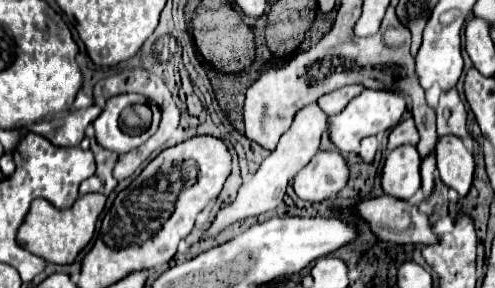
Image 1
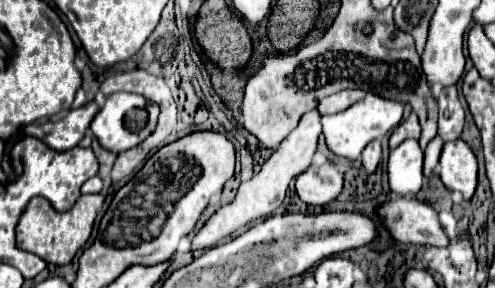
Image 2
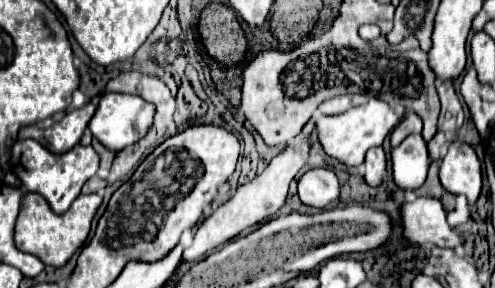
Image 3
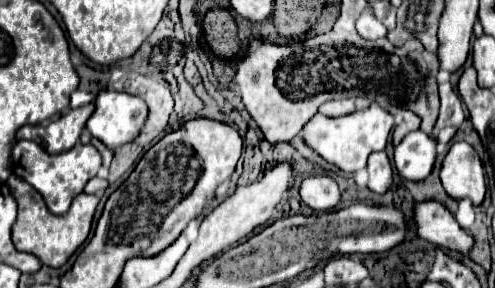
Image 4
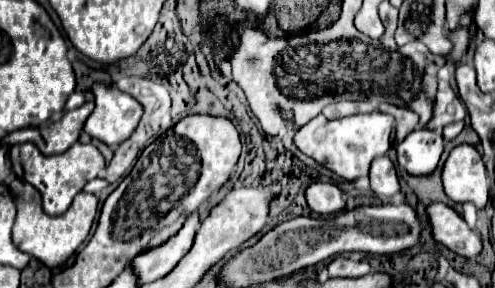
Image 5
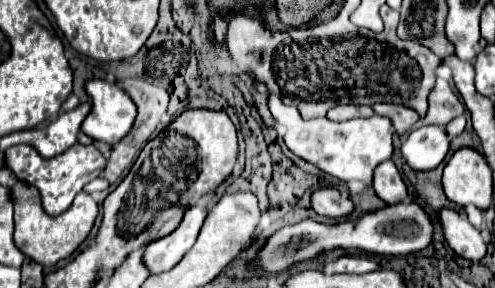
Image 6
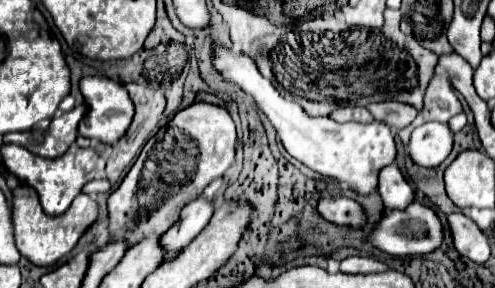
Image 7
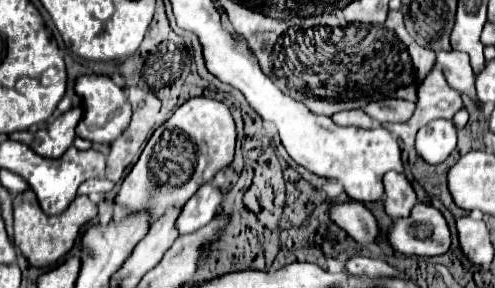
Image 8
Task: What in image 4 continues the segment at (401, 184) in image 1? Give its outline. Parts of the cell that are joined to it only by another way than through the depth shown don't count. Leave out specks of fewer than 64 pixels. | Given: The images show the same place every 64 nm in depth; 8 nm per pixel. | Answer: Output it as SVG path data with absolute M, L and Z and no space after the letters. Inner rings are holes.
M422 130L410 132L394 148L394 164L402 184L422 182L434 166L436 160L436 140L426 136Z

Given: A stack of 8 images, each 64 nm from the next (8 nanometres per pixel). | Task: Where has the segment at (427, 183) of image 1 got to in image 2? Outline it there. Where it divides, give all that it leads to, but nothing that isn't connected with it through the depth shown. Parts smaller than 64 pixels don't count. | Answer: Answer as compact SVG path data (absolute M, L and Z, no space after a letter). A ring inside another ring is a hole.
M436 136L436 138L428 144L428 148L426 148L426 152L424 152L424 174L426 174L426 176L430 176L430 174L434 172L434 168L436 168L436 164L439 163L442 144L444 144L444 142L442 142L440 136Z

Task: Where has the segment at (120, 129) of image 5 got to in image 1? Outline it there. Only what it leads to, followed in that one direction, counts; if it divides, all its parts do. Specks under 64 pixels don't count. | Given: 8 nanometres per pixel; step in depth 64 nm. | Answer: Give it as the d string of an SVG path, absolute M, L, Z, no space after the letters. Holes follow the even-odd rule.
M118 94L118 96L112 96L112 98L106 102L106 108L102 110L102 114L100 114L100 116L94 120L94 124L92 124L94 130L96 130L96 140L98 140L104 148L108 148L108 150L112 150L112 152L116 152L116 154L126 154L126 152L142 146L142 144L156 132L156 128L158 128L158 124L160 124L160 108L158 108L156 104L154 104L154 108L152 108L152 112L154 112L152 126L150 126L146 132L142 132L140 136L128 136L126 132L122 132L122 130L118 128L118 116L120 116L120 112L122 112L126 106L132 106L132 104L138 104L138 102L148 104L148 106L152 108L150 100L144 98L142 94Z

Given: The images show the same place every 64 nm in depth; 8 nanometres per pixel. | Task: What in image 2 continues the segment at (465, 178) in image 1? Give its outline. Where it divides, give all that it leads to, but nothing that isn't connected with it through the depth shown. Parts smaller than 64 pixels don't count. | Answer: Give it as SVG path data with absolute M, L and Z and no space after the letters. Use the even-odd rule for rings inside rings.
M464 140L444 142L440 154L440 178L448 190L458 190L466 200L472 198L478 178L478 162Z

